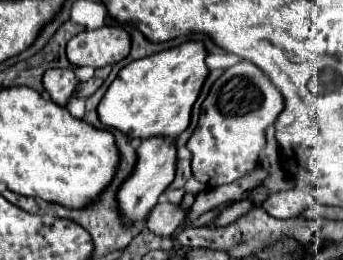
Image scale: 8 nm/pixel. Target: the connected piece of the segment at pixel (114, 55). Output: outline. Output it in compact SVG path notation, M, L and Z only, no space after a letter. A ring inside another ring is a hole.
M116 26L84 30L68 42L66 52L68 52L70 64L74 66L104 68L128 56L130 36L126 30Z

